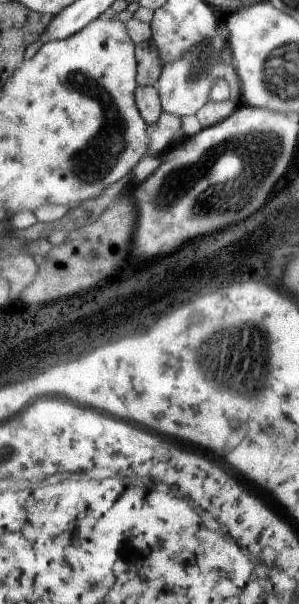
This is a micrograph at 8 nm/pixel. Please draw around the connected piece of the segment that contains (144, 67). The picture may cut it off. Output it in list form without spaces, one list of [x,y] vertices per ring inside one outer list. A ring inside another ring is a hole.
[[[152,39],[135,43],[134,56],[136,59],[136,82],[137,86],[153,86],[158,80],[162,64],[159,62],[157,48]]]

